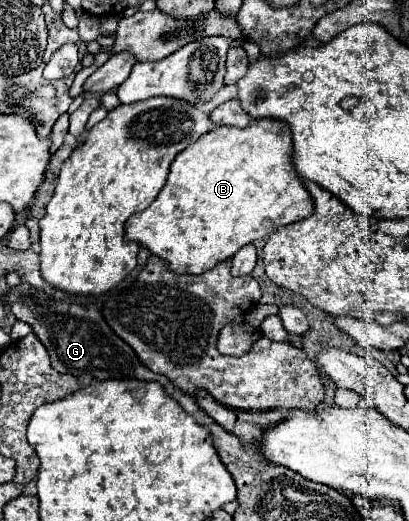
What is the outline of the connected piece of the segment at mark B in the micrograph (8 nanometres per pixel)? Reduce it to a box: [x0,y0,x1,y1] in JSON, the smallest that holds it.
[126,118,314,274]

